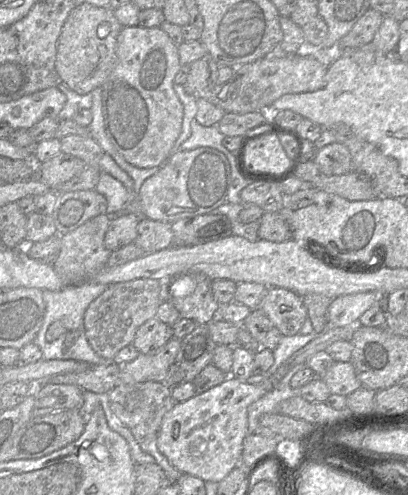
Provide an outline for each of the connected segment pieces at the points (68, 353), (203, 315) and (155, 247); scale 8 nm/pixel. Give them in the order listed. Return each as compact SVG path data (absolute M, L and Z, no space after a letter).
M84 282L78 285L66 285L58 291L43 290L45 316L43 325L33 341L41 349L43 360L75 360L92 366L112 362L100 357L91 348L84 330L84 315L87 308L106 290L107 286Z
M178 275L168 287L169 301L179 311L181 318L195 321L198 325L208 324L214 312L221 306L213 296L212 280L205 275Z
M140 217L134 243L143 253L152 253L173 245L171 223Z

